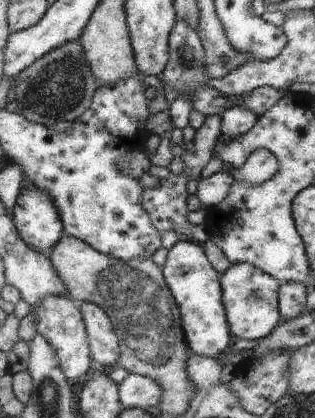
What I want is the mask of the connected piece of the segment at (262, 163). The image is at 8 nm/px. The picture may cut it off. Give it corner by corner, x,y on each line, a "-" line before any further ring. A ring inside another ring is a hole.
264,148
256,149
252,152
244,163
244,166
239,168
232,167
232,170
226,170
226,172
230,172
230,176
232,176
235,181
242,182
242,184
246,184
246,186
258,186
258,184
262,184
271,179
278,171
278,159
270,150
264,150

